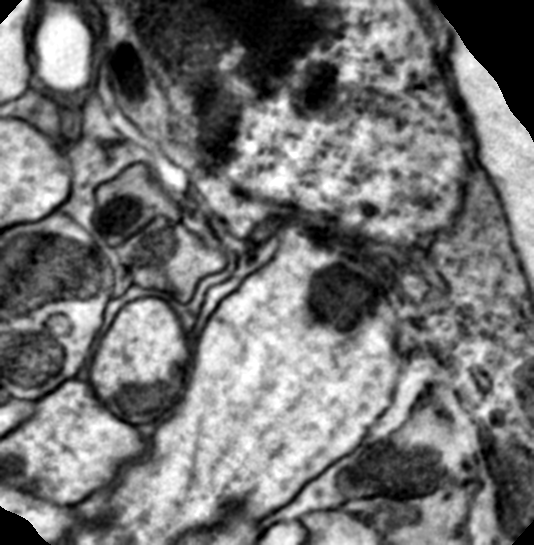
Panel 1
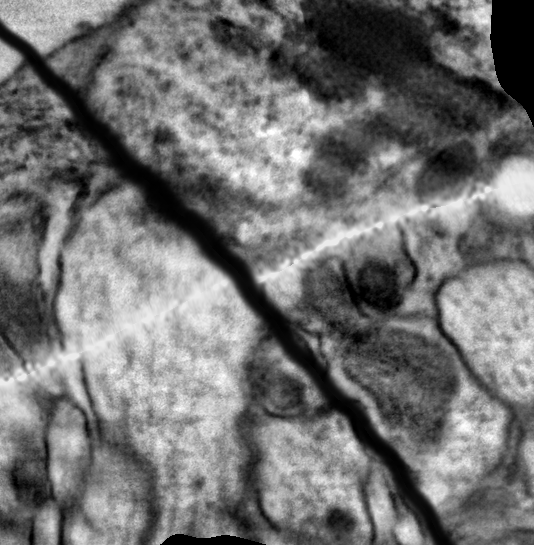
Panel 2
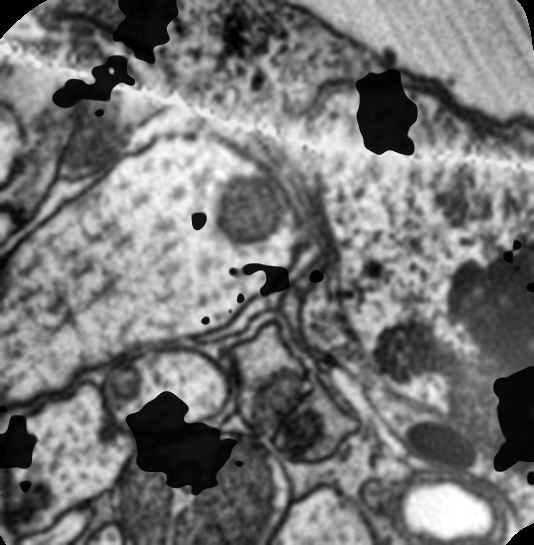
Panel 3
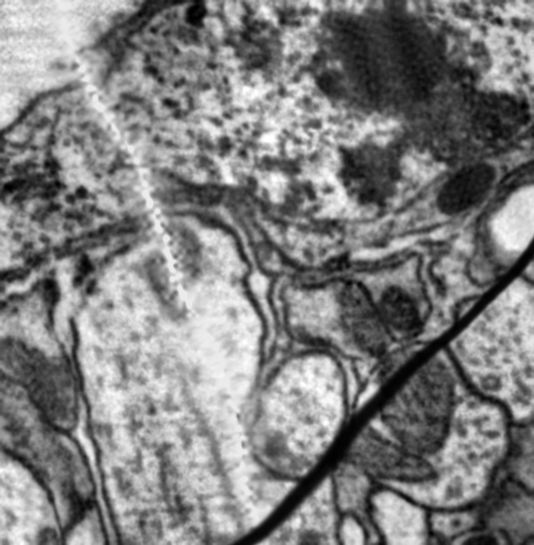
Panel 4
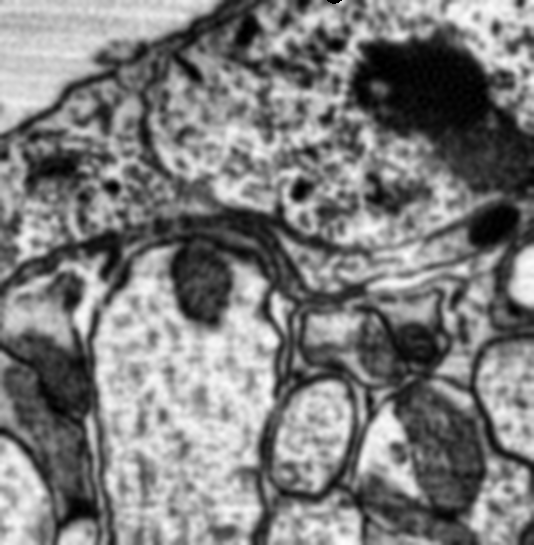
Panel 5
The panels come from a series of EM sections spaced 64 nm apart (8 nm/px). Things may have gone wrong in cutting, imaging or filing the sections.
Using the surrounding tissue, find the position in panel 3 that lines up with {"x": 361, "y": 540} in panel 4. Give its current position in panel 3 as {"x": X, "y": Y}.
{"x": 64, "y": 542}

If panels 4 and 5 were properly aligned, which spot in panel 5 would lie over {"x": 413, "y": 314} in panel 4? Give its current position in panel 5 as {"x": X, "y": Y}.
{"x": 431, "y": 344}

